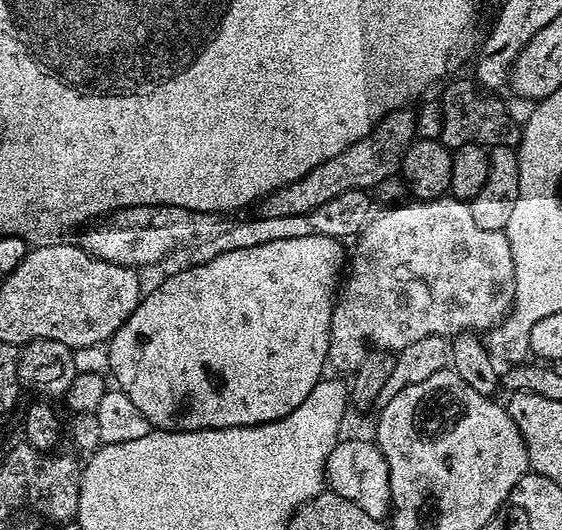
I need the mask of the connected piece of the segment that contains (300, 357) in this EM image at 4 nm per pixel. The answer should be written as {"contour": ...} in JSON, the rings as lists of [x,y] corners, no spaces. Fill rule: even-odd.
{"contour":[[[309,235],[292,237],[288,241],[268,241],[268,245],[252,245],[252,249],[236,249],[232,253],[220,253],[207,263],[186,265],[183,271],[170,275],[155,291],[147,290],[136,309],[124,321],[124,325],[110,338],[110,371],[114,374],[117,390],[132,397],[132,405],[144,413],[151,428],[159,431],[203,431],[221,427],[251,427],[261,423],[271,423],[280,417],[288,417],[292,409],[312,393],[312,389],[323,378],[322,366],[327,366],[328,341],[330,340],[330,322],[334,312],[336,292],[340,287],[340,276],[347,262],[347,252],[342,252],[343,240]]]}

